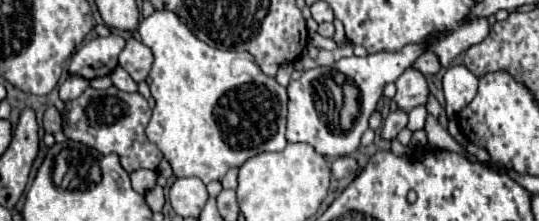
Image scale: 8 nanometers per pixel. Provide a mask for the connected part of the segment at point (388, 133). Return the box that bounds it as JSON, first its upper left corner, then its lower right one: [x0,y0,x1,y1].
[380,110,408,140]

